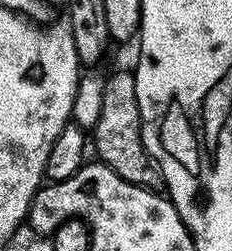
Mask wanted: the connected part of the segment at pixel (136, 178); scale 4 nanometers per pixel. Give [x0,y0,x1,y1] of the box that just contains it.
[93,69,164,192]

